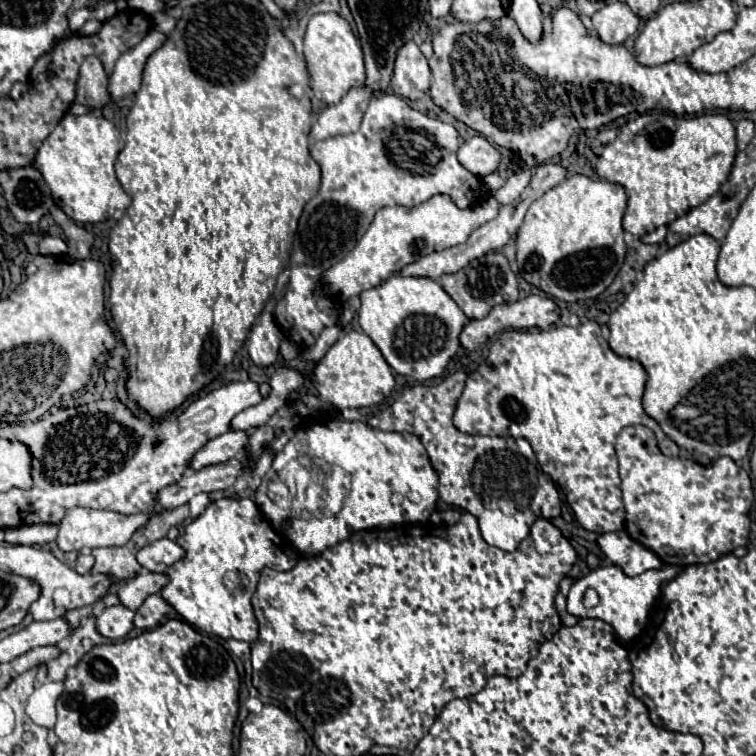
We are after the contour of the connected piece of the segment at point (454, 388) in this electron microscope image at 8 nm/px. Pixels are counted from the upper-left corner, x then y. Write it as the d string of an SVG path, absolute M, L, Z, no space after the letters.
M457 371L439 385L408 387L385 411L371 417L369 425L381 431L407 431L419 437L439 475L439 497L475 515L481 535L489 545L503 551L515 551L529 535L535 519L553 519L559 515L559 491L551 477L541 471L525 439L467 435L455 429L453 411L465 379L467 373Z

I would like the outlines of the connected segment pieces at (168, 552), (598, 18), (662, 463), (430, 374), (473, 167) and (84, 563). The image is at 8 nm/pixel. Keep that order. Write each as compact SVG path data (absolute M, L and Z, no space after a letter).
M163 537L147 547L143 547L137 553L137 561L149 569L149 571L157 571L157 573L165 573L169 565L173 565L175 561L185 557L185 549L179 547L175 541Z
M613 3L599 9L593 17L593 33L607 45L621 45L639 29L639 17L627 9L627 3Z
M643 425L625 427L615 443L615 451L619 457L619 475L621 475L621 491L623 503L627 511L627 533L651 549L655 555L663 559L665 565L671 567L687 567L695 563L711 563L735 547L747 545L749 525L751 525L751 507L753 507L753 487L745 469L737 467L731 457L721 457L713 465L705 467L695 463L693 459L681 457L665 457L657 443L651 439L651 429Z
M393 275L359 297L361 329L373 339L385 361L399 375L413 375L417 381L439 377L449 359L459 351L459 333L469 319L437 281L429 277Z
M477 135L469 141L465 141L459 147L457 157L459 157L459 163L465 169L469 169L475 177L485 177L485 175L497 171L497 167L501 163L501 155L483 135Z
M79 553L79 557L77 557L77 565L75 565L75 571L77 573L89 573L91 571L91 567L93 567L93 563L95 563L95 559L89 555L89 553Z

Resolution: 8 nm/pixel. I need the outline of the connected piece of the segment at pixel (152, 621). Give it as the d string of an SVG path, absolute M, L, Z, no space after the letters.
M151 595L135 613L135 627L153 629L171 611L171 605L161 595Z

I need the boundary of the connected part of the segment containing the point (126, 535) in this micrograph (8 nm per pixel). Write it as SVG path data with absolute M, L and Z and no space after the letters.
M73 507L65 513L65 517L59 523L57 545L61 551L81 551L81 549L95 549L95 547L125 545L131 539L131 533L135 533L135 529L141 529L147 523L147 517L149 515L141 515L141 513L135 517L127 517L121 513L111 513L111 511Z

